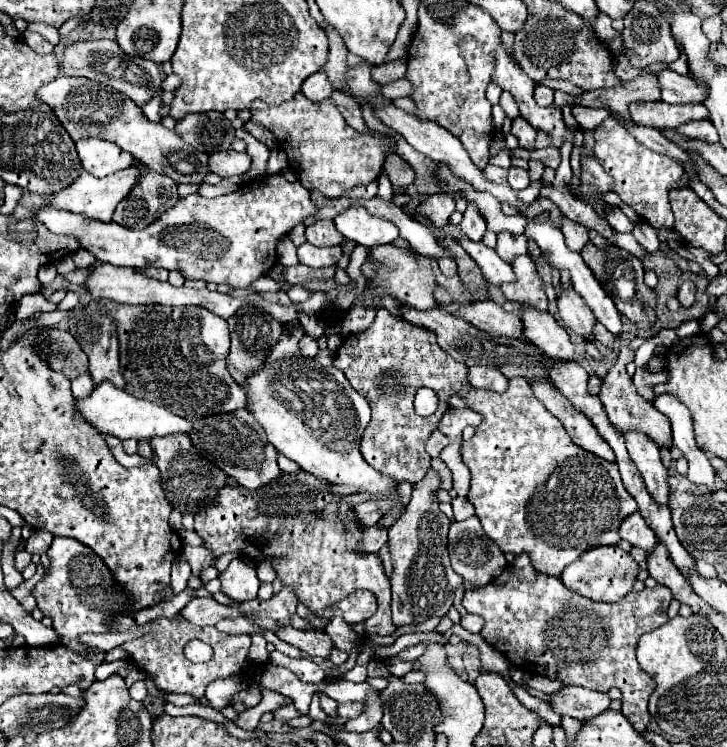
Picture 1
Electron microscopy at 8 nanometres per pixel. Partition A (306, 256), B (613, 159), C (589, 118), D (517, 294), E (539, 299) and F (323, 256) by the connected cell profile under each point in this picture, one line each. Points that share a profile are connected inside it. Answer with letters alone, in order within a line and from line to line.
A F
B
C
D E

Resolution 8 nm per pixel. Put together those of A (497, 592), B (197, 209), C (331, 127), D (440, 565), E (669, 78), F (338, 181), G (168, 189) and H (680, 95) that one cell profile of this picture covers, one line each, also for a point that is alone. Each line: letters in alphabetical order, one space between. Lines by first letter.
A
B
C F
D
E H
G

